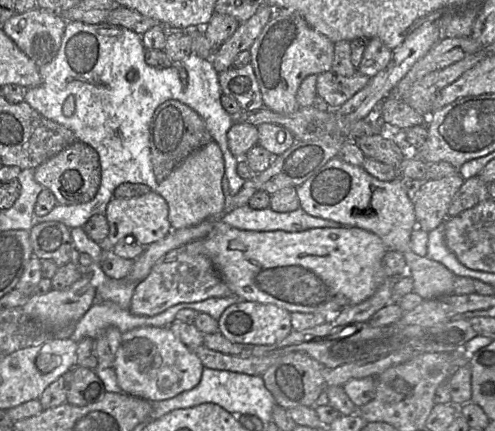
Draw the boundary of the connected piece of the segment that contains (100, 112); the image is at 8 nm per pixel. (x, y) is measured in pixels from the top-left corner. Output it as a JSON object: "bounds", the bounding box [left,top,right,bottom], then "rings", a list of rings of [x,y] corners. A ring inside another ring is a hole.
{"bounds":[24,21,245,229],"rings":[[[67,21],[56,56],[51,62],[38,67],[41,84],[28,88],[24,101],[45,118],[71,130],[78,140],[97,151],[101,165],[101,183],[91,201],[76,205],[56,204],[47,215],[34,214],[32,225],[58,221],[70,229],[83,227],[93,215],[105,214],[108,203],[114,197],[114,190],[125,182],[144,184],[151,191],[156,192],[159,183],[155,178],[151,162],[150,122],[156,108],[170,99],[178,100],[195,110],[205,121],[212,140],[219,145],[225,164],[222,189],[226,199],[237,194],[244,185],[245,180],[237,173],[239,158],[232,154],[227,141],[227,133],[234,119],[221,104],[222,90],[212,60],[191,53],[181,61],[173,62],[173,65],[167,68],[154,68],[146,63],[145,50],[141,35],[123,26],[110,25],[106,22],[85,24],[79,21]],[[184,71],[187,73],[187,79],[182,80],[180,75]],[[70,96],[74,97],[75,112],[68,117],[63,114],[63,104]]]}

